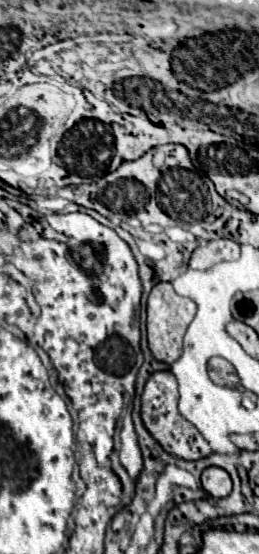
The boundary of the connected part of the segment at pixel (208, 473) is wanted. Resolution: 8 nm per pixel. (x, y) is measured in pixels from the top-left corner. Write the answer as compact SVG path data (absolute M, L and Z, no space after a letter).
M208 466L202 472L202 486L210 496L226 498L226 494L230 494L230 490L232 490L232 480L224 468Z

